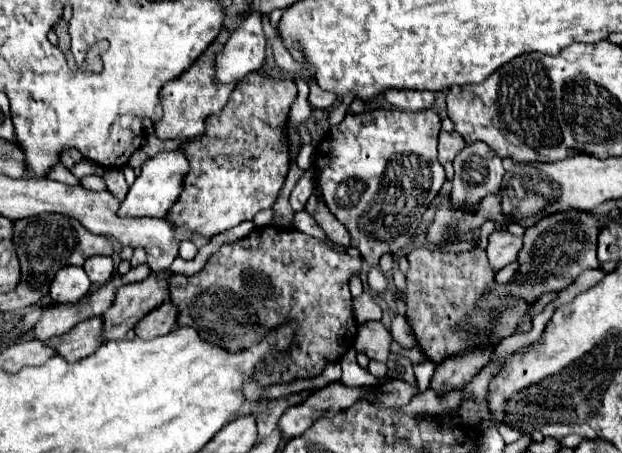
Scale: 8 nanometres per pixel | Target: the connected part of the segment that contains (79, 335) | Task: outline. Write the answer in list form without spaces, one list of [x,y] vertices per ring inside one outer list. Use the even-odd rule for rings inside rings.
[[[89,318],[61,336],[53,336],[53,340],[47,340],[45,344],[53,344],[53,348],[57,348],[57,356],[67,362],[75,362],[93,354],[97,346],[101,346],[101,328],[101,318]]]

